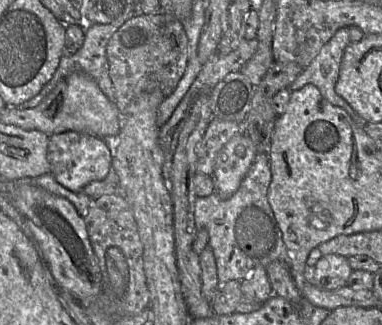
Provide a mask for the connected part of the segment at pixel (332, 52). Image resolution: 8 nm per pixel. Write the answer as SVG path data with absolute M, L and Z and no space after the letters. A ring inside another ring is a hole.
M342 27L322 46L317 56L288 88L292 92L301 89L306 84L313 84L319 89L323 98L345 110L354 121L355 111L334 90L339 77L343 52L348 43L350 43L349 27Z

